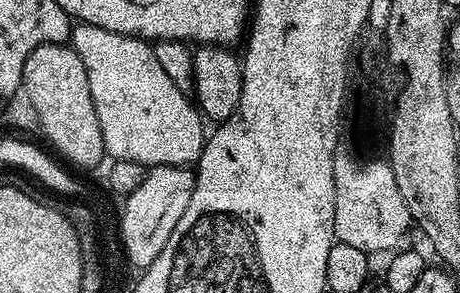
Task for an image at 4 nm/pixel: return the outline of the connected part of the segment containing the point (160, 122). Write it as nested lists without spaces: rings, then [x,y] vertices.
[[[79,22],[71,29],[69,44],[87,67],[89,94],[93,94],[93,106],[97,110],[97,122],[101,122],[101,138],[108,157],[137,162],[146,168],[157,165],[191,166],[198,161],[206,144],[204,117],[189,99],[188,93],[173,86],[169,74],[165,74],[164,68],[157,62],[155,49],[148,41]]]

